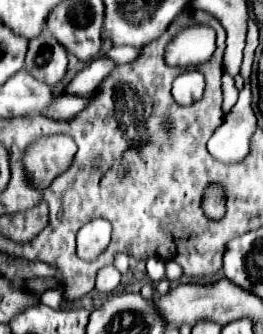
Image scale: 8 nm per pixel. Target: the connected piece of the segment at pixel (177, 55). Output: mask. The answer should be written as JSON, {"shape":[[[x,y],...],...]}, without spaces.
{"shape":[[[187,27],[183,29],[169,45],[167,45],[167,63],[189,67],[197,63],[209,61],[217,49],[215,45],[215,31],[211,27]]]}

